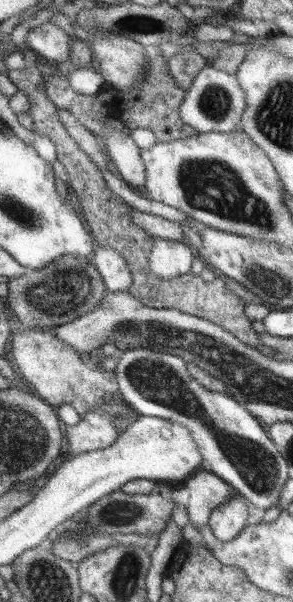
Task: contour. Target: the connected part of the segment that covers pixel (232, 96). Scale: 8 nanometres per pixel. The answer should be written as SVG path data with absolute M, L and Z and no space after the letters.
M207 64L194 77L192 85L188 88L180 116L184 123L194 127L198 133L229 133L238 131L243 126L245 110L247 110L247 93L240 85L239 78Z

